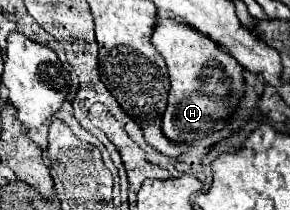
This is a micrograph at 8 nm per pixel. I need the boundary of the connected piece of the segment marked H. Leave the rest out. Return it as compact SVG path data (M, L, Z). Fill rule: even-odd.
M156 17L152 45L164 57L170 73L170 95L162 115L164 135L172 141L188 143L200 139L204 133L222 129L244 93L242 65L238 65L238 61L234 61L216 41L170 17Z

